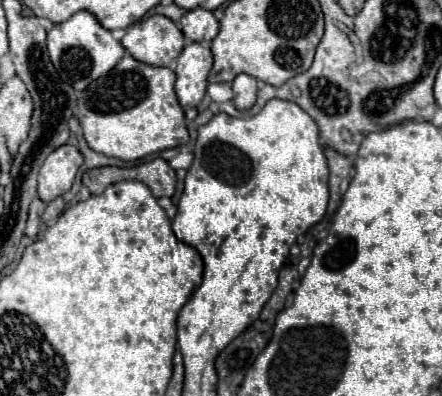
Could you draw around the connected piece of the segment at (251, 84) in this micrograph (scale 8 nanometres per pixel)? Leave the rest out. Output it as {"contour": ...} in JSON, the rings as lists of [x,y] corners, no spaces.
{"contour":[[[238,75],[232,81],[232,91],[234,91],[234,105],[238,109],[250,109],[256,101],[258,81],[250,75]]]}

